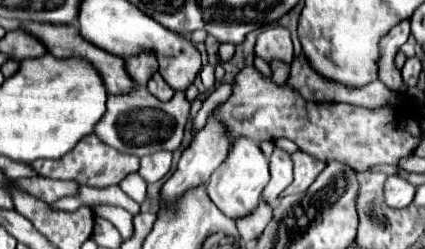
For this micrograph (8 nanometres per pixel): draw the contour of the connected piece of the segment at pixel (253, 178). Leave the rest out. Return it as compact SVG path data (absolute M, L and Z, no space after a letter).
M236 137L226 161L218 167L218 171L214 171L210 183L206 185L210 199L214 201L214 205L230 219L240 219L246 217L254 211L254 207L258 205L258 199L268 183L270 175L268 175L268 159L262 155L260 147L246 137Z

